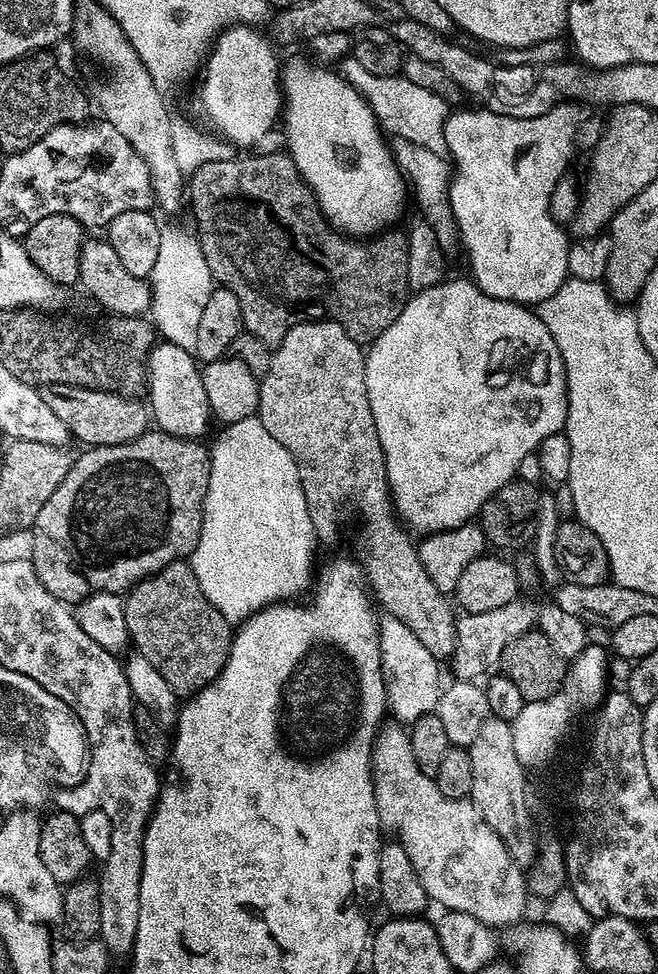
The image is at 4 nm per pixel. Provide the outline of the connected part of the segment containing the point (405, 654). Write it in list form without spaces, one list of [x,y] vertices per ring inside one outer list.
[[[387,614],[378,620],[380,626],[380,671],[384,674],[384,689],[388,691],[388,707],[391,715],[401,725],[411,726],[427,712],[435,712],[440,701],[442,684],[439,684],[438,662],[414,638],[414,634],[398,618]]]

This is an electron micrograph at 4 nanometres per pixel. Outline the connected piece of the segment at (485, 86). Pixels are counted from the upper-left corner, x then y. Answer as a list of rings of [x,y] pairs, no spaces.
[[[400,18],[396,25],[391,25],[390,31],[394,39],[400,41],[411,55],[426,58],[426,62],[434,62],[465,91],[467,95],[477,94],[482,101],[488,102],[487,109],[498,116],[520,116],[520,108],[529,100],[538,84],[538,72],[528,64],[516,66],[498,66],[492,64],[464,47],[448,42],[441,33],[430,30],[426,25],[420,25],[414,20]]]

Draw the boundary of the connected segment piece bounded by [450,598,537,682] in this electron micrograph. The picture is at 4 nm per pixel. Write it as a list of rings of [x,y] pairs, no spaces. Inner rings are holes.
[[[517,598],[485,613],[463,613],[457,617],[455,650],[450,657],[456,680],[474,682],[485,677],[499,665],[505,646],[522,633],[533,629],[537,623],[537,607],[524,599]]]

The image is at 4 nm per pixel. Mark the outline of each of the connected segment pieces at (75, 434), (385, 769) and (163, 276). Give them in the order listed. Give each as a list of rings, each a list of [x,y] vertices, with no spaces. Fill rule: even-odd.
[[[73,384],[45,385],[40,394],[42,400],[57,415],[58,419],[68,428],[73,439],[82,441],[83,445],[95,446],[97,444],[129,444],[144,435],[150,428],[150,412],[143,403],[137,402],[133,397],[120,396],[115,392],[96,391],[88,387],[76,387]]]
[[[399,723],[390,724],[381,729],[372,746],[372,781],[381,829],[396,835],[395,843],[406,850],[429,901],[437,900],[447,911],[468,913],[491,928],[519,923],[528,899],[521,865],[512,861],[504,844],[489,839],[489,826],[471,799],[446,798],[435,779],[422,774],[414,762],[409,733]]]
[[[195,235],[168,236],[160,242],[158,262],[150,277],[152,286],[152,306],[150,319],[159,335],[174,346],[194,353],[202,310],[210,301],[214,289],[212,271],[200,249],[200,241]]]

